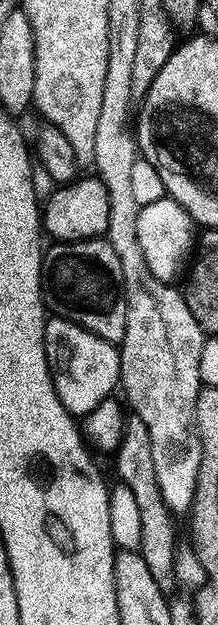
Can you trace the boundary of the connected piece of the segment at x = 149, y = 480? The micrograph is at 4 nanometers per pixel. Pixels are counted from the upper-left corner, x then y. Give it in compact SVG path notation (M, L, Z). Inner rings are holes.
M131 416L125 422L125 433L116 452L118 459L118 473L121 484L127 485L136 495L136 503L140 508L140 527L144 527L142 548L140 550L144 563L148 563L148 571L152 571L152 579L163 587L174 581L174 559L176 544L174 545L174 521L172 512L165 505L159 491L156 475L153 473L152 447L149 445L149 433L138 416Z

